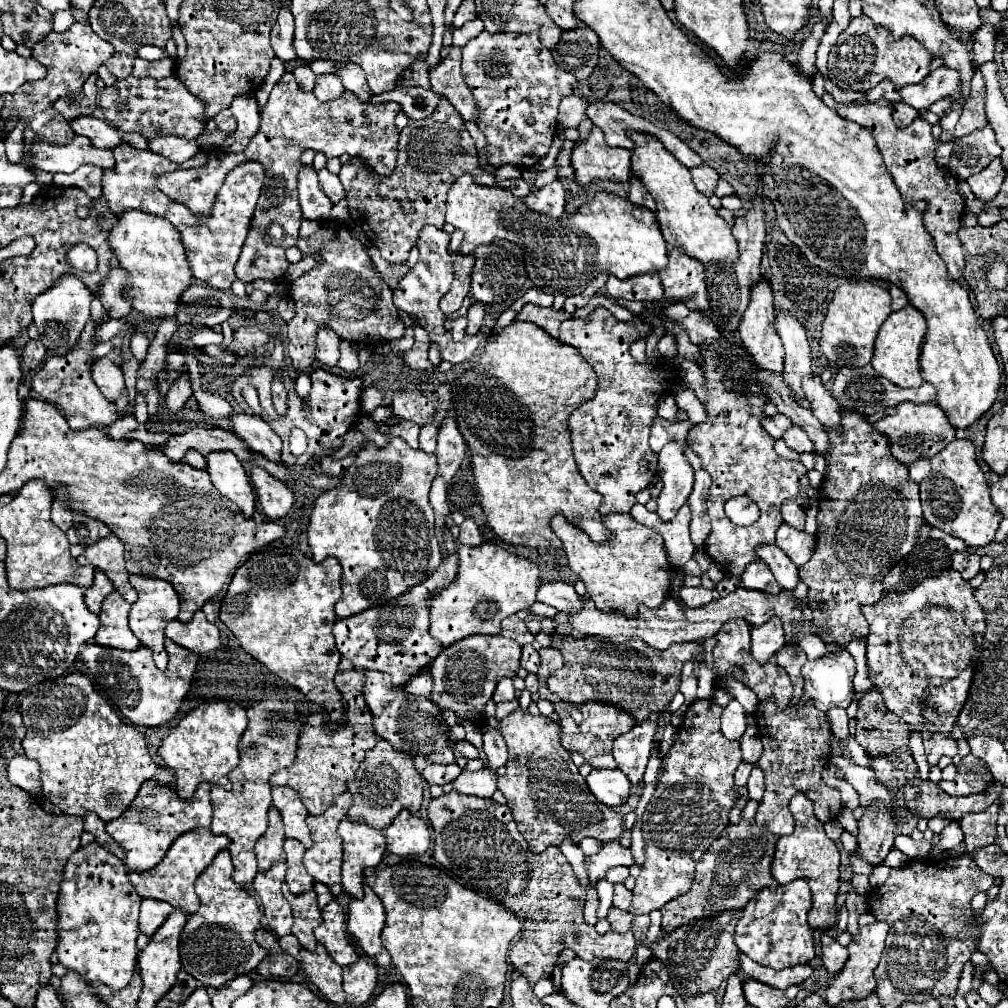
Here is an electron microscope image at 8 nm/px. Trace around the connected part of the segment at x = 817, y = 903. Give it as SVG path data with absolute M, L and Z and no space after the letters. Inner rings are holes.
M796 795L790 803L790 811L796 821L796 829L790 837L780 837L776 845L776 855L772 861L772 877L786 885L794 879L806 879L812 889L812 909L808 913L808 925L812 929L828 931L838 923L838 909L836 909L836 895L840 887L840 853L832 839L826 837L824 825L816 819L812 801L806 795Z

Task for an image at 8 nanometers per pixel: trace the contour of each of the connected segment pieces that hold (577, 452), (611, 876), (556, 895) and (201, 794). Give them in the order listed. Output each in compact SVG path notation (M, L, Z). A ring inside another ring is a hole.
M596 307L586 319L570 319L560 325L560 343L572 345L590 363L590 367L598 375L596 393L590 401L576 407L568 419L572 431L572 445L574 445L574 459L576 465L586 479L586 483L602 495L602 503L598 507L600 515L608 513L628 513L636 503L636 493L646 489L658 475L658 455L650 449L648 437L654 419L658 417L658 403L664 395L670 393L670 379L674 373L666 369L664 361L650 361L638 363L630 355L630 343L638 339L646 339L652 333L652 325L642 317L632 317L630 321L618 321L608 309Z
M612 867L612 869L608 869L608 873L606 873L606 879L608 879L610 883L624 883L626 877L628 877L628 867Z
M450 791L430 801L428 819L434 837L434 859L446 869L446 873L460 885L504 905L524 923L520 939L510 951L510 963L528 979L530 987L552 975L556 957L564 949L576 951L576 955L584 961L632 959L636 951L634 935L618 935L610 931L602 937L594 927L584 923L582 911L586 891L572 875L570 863L558 847L548 847L544 853L532 855L524 837L516 829L508 805Z
M148 781L140 789L140 795L132 801L132 807L124 811L122 819L114 819L106 825L106 831L126 851L126 867L130 871L148 871L162 861L170 845L190 829L210 827L210 783L200 783L192 799L180 799L170 787L162 787L158 781Z

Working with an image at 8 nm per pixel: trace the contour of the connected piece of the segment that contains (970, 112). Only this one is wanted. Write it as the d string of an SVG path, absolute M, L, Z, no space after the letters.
M980 71L974 73L972 83L970 83L970 97L966 99L964 107L962 107L962 115L960 121L954 129L954 139L960 139L980 127L984 127L988 123L986 115L984 115L984 79L980 75Z

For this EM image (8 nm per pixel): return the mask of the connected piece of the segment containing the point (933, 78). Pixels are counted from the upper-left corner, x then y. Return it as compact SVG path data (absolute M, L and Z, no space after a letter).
M938 67L934 69L924 83L908 85L900 89L902 101L912 105L914 109L928 109L932 103L940 99L962 99L962 81L958 71L950 67Z

